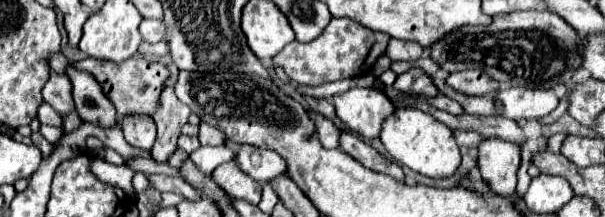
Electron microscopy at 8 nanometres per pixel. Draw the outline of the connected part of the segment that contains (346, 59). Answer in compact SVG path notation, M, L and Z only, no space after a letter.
M332 19L324 33L316 37L310 43L300 43L292 41L280 55L272 59L274 67L282 67L286 75L296 81L298 85L322 85L328 81L338 81L338 79L348 79L356 77L362 73L362 65L366 69L366 59L370 51L378 45L378 57L384 53L388 45L388 35L384 33L374 33L362 25L356 25L354 21L348 19Z

